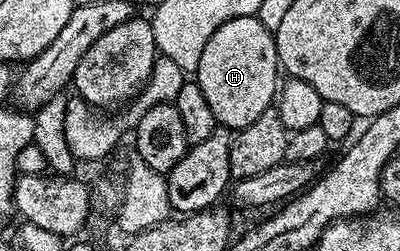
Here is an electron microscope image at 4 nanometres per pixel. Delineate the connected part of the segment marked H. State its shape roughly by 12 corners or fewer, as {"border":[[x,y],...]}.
{"border":[[259,17],[218,28],[194,71],[235,132],[273,105],[276,39]]}

